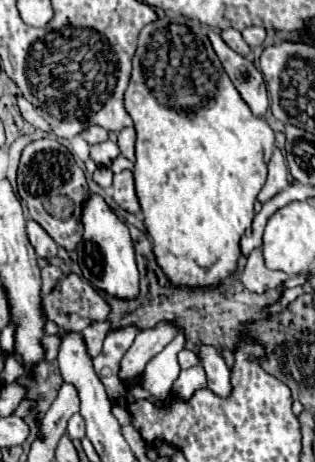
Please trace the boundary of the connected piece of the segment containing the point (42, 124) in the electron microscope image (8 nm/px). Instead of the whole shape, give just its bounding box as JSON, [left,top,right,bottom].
[17,96,49,132]

